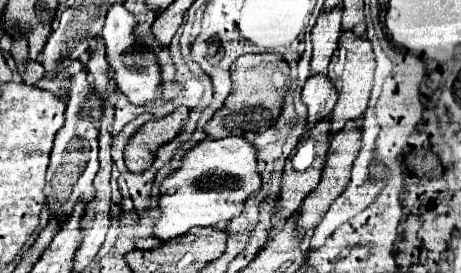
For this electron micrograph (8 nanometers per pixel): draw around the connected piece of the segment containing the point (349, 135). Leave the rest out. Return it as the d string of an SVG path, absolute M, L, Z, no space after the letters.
M347 122L345 128L341 128L333 140L331 140L331 146L329 146L329 152L327 152L327 158L325 158L325 166L323 166L323 172L321 172L321 182L317 184L317 188L313 192L309 192L301 204L301 230L305 230L305 234L313 232L313 228L323 220L325 212L329 210L329 206L333 204L333 200L343 192L343 188L347 186L349 182L349 176L351 176L351 164L359 152L359 134L361 134L361 122Z

